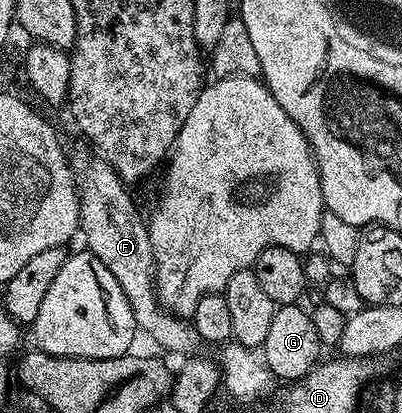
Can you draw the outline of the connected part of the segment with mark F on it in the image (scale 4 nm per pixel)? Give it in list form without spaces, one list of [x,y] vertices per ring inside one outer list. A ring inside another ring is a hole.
[[[104,160],[90,162],[76,174],[78,207],[80,208],[81,237],[86,237],[85,249],[96,255],[100,264],[116,276],[116,284],[124,292],[132,308],[135,327],[142,330],[158,346],[171,350],[174,354],[190,356],[200,346],[200,339],[193,325],[187,319],[177,318],[171,310],[164,310],[158,301],[154,288],[154,253],[147,223],[138,215],[134,202],[130,199],[127,183]]]

